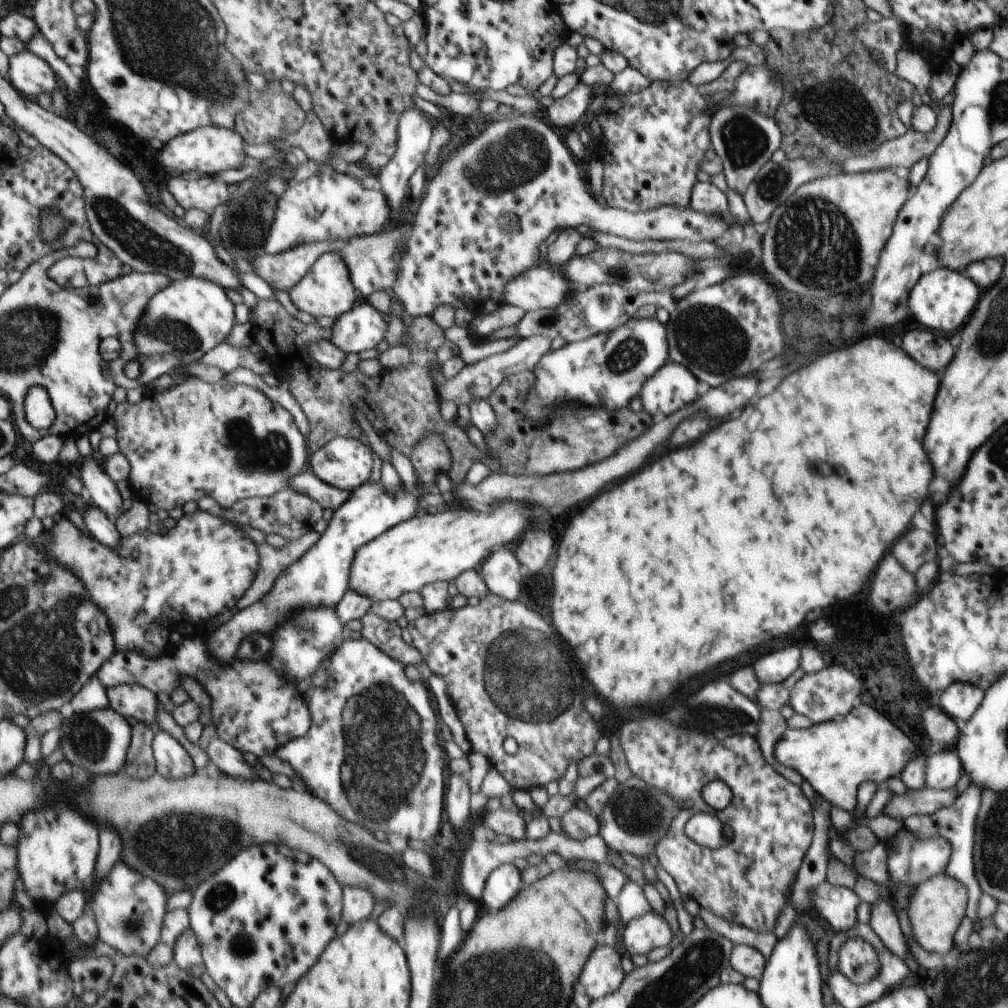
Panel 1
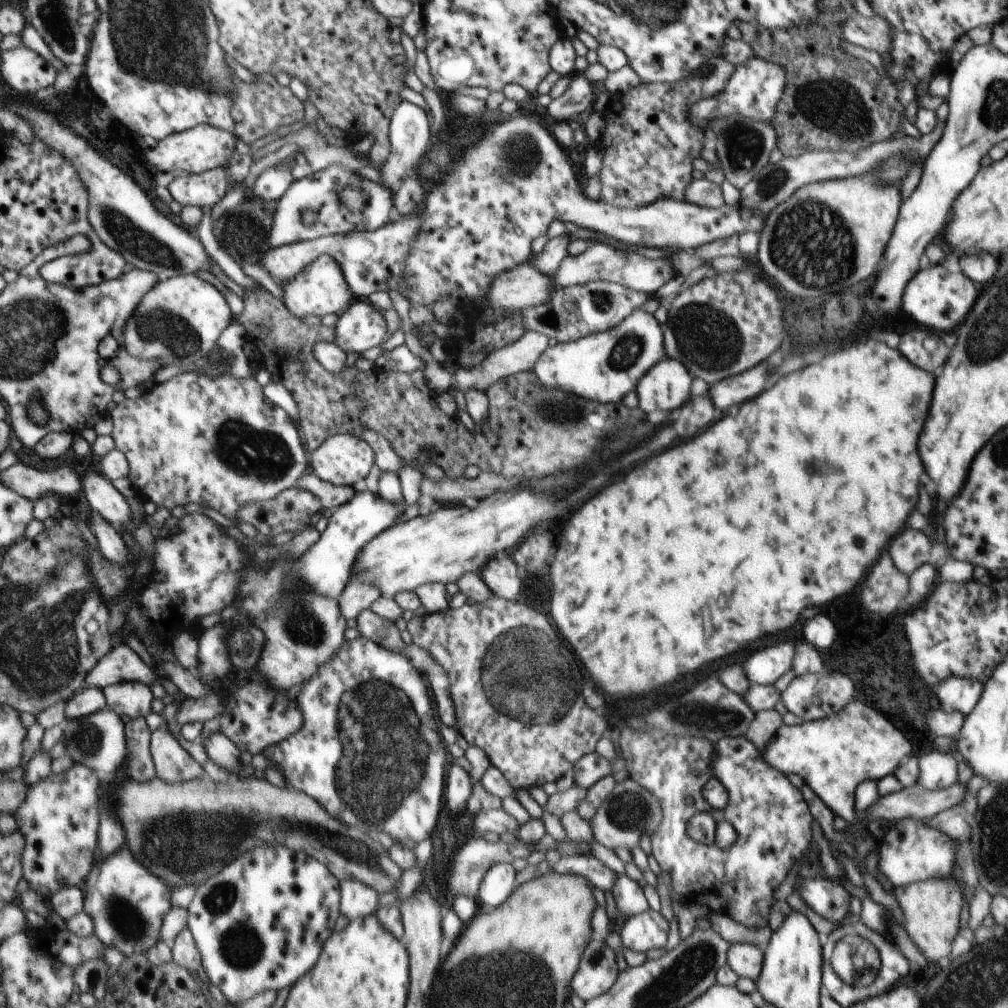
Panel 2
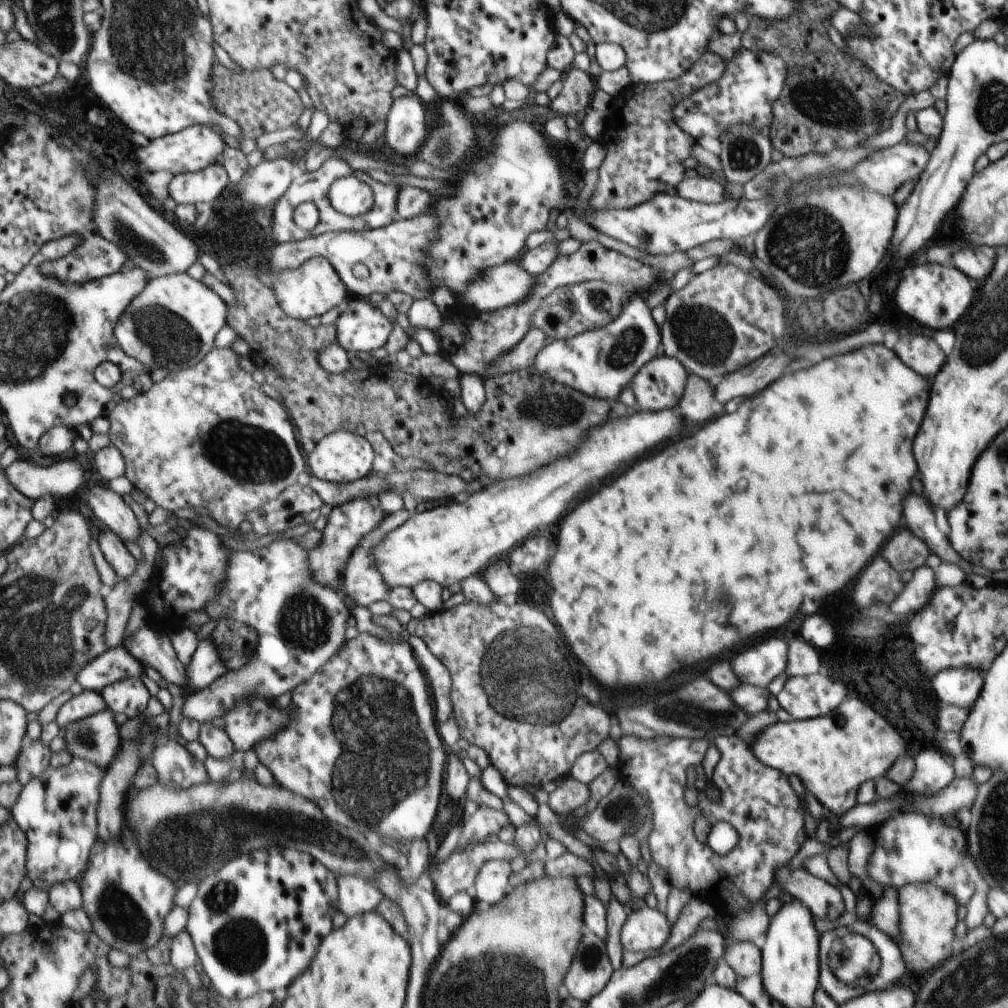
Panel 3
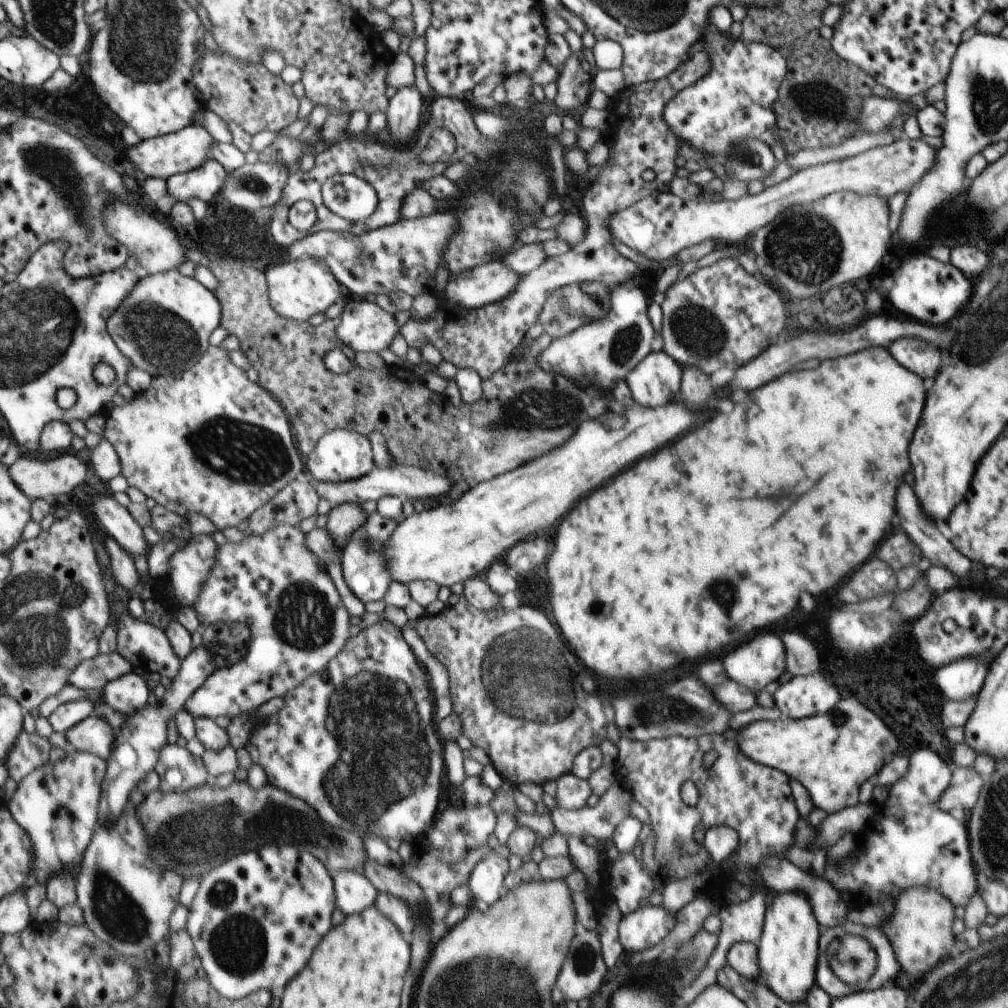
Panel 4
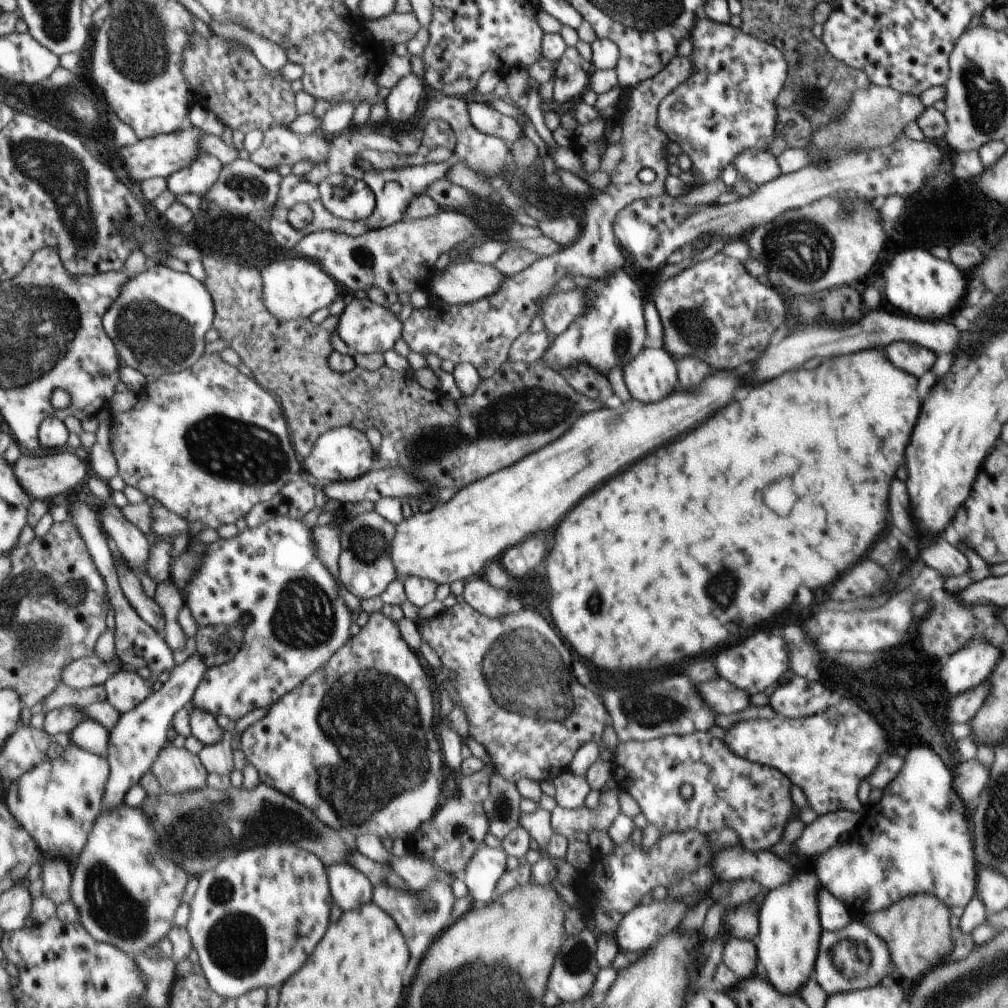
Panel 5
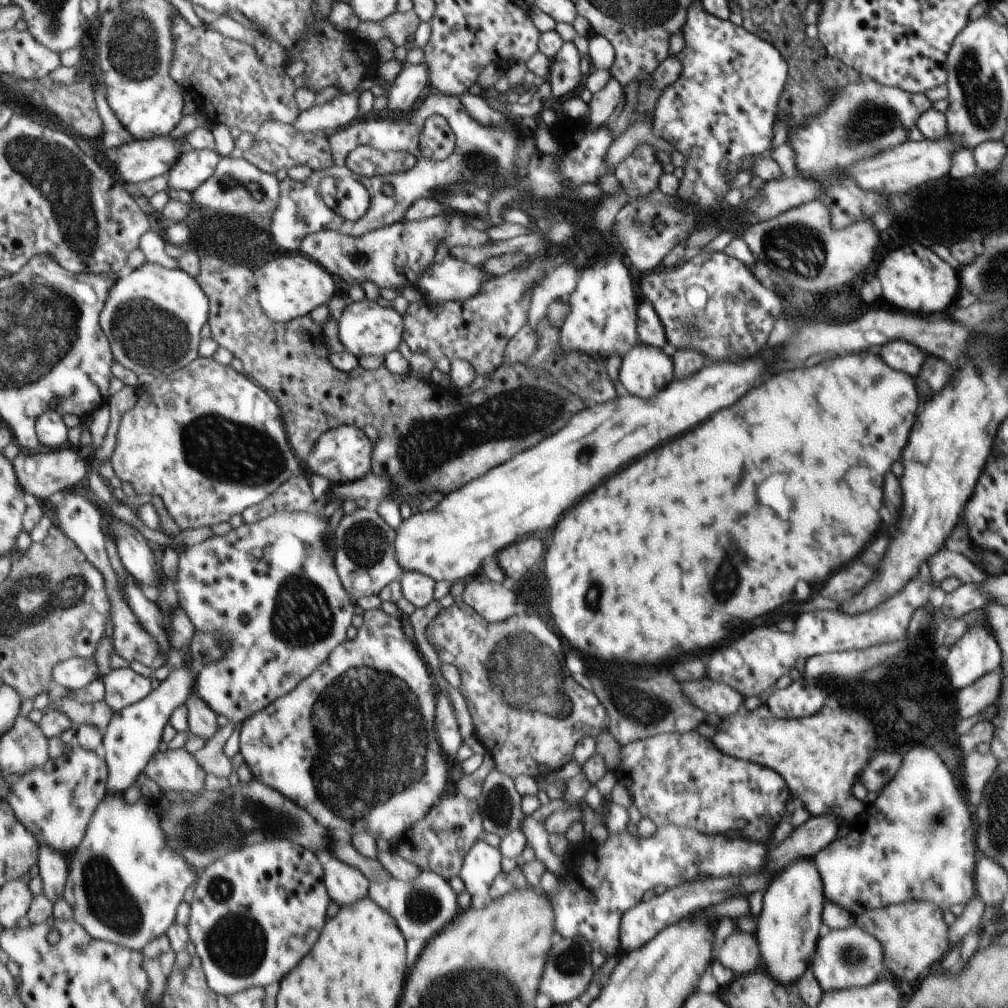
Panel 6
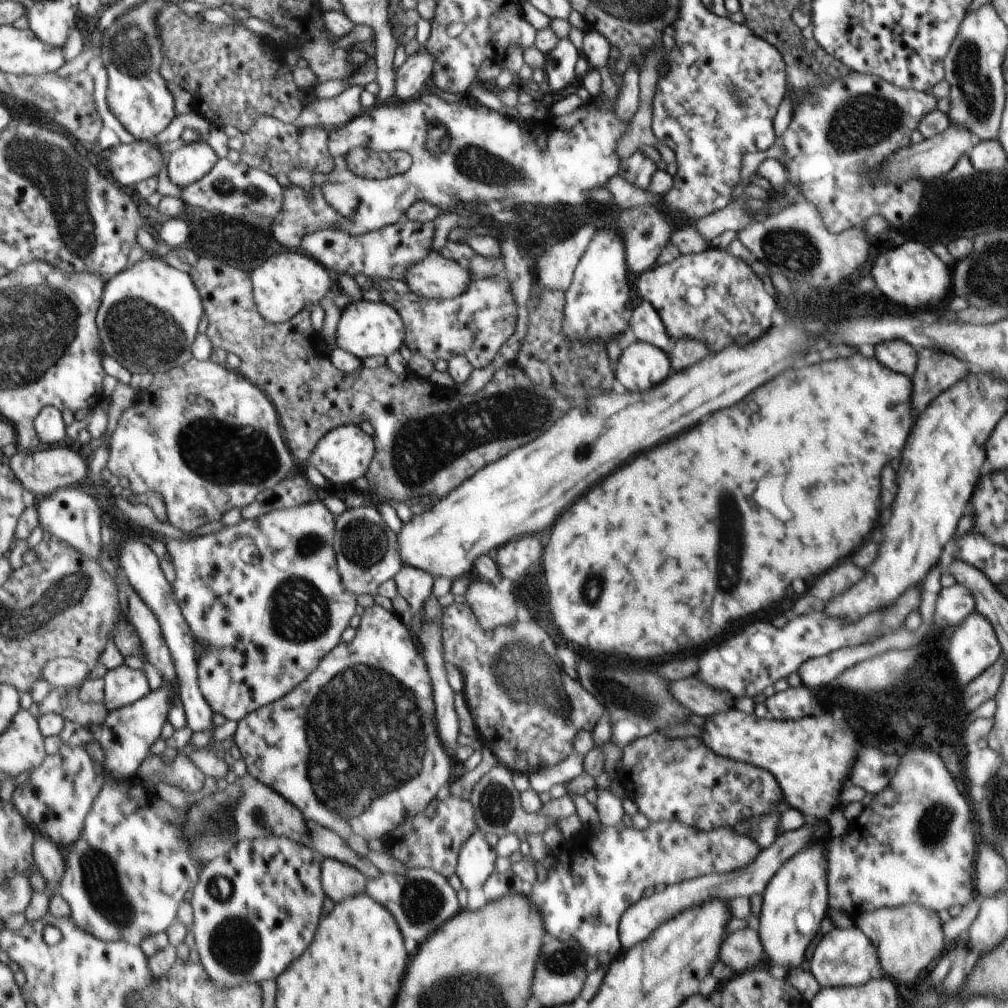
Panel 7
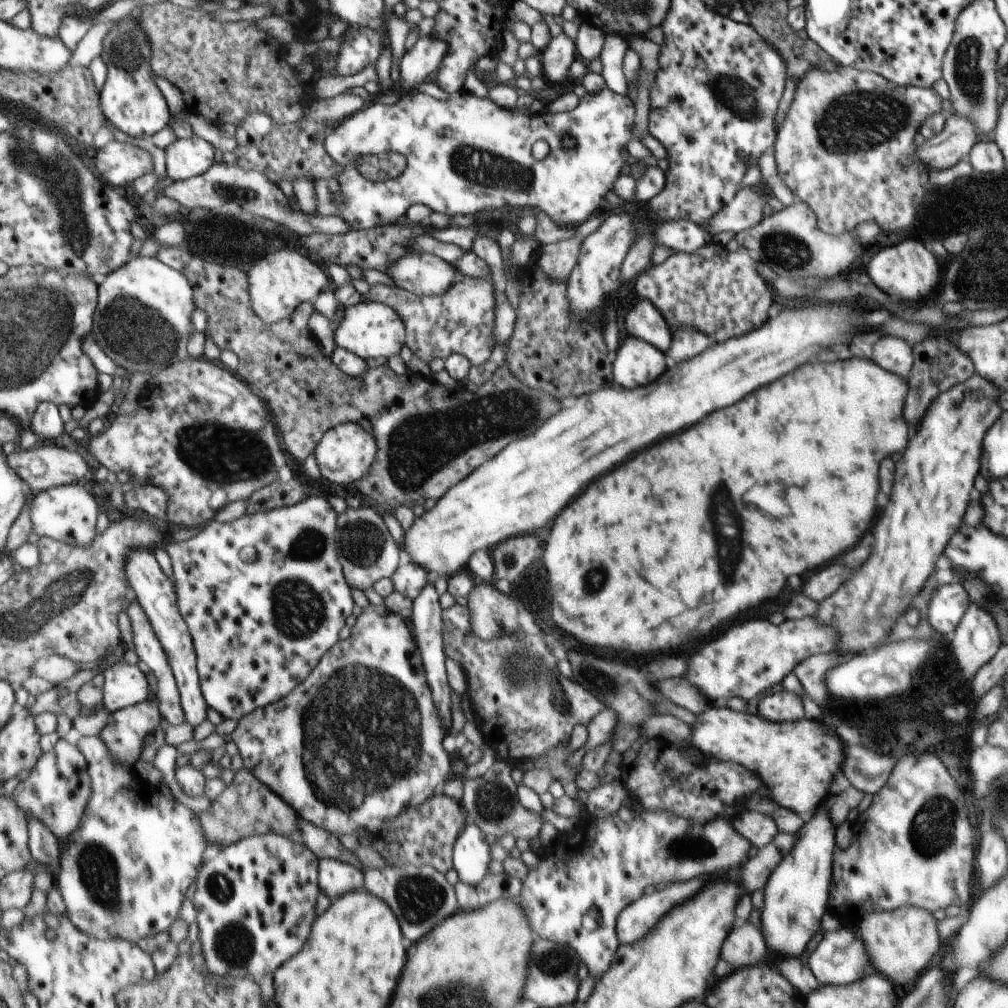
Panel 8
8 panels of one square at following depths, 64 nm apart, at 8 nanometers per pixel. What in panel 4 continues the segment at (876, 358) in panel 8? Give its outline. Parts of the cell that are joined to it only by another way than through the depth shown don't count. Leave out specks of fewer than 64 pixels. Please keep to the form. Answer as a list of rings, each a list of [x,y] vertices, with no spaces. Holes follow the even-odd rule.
[[[899,338],[892,342],[889,351],[904,368],[922,378],[934,377],[940,368],[940,348],[921,338]]]

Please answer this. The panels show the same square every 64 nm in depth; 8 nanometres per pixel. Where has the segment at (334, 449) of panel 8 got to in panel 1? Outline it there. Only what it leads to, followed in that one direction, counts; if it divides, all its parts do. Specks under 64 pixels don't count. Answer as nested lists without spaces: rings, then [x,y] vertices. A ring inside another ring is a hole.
[[[336,437],[312,457],[311,469],[327,483],[353,493],[370,478],[374,456],[354,437]]]

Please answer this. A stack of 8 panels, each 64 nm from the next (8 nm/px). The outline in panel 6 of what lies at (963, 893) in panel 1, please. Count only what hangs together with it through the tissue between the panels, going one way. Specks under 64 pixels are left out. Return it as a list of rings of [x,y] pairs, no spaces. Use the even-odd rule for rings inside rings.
[[[908,901],[881,909],[870,909],[856,918],[856,924],[880,941],[886,974],[908,982],[930,975],[930,970],[948,950],[948,926],[939,906],[931,902]]]

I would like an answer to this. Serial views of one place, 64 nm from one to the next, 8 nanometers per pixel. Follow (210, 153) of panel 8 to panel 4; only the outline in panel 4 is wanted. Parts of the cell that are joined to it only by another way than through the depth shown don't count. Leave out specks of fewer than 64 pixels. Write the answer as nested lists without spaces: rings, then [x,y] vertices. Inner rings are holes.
[[[218,159],[210,160],[199,169],[180,173],[168,179],[169,194],[178,202],[190,202],[192,199],[202,199],[212,203],[221,197],[225,184],[229,179],[227,167]]]

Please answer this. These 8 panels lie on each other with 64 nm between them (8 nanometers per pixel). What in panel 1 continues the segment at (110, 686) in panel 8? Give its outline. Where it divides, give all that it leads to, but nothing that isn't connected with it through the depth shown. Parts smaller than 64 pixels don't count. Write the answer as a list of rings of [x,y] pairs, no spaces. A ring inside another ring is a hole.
[[[132,683],[109,688],[111,706],[129,719],[137,718],[152,726],[159,720],[159,701],[156,692],[147,686]]]

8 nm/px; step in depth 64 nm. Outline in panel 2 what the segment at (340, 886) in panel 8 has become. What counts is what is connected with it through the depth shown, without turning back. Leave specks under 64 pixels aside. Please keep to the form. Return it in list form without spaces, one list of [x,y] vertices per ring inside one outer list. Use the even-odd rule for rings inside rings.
[[[349,879],[342,882],[343,914],[351,921],[375,914],[378,892],[363,882]]]

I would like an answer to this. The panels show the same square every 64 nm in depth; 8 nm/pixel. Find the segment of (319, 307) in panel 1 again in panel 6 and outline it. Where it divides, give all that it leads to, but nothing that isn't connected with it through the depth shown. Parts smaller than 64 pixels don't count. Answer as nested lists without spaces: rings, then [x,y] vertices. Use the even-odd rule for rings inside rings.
[[[301,252],[271,260],[261,266],[257,270],[257,279],[261,305],[276,322],[281,323],[312,314],[318,306],[328,305],[338,292],[334,276],[324,266],[320,266],[318,261],[306,258]]]

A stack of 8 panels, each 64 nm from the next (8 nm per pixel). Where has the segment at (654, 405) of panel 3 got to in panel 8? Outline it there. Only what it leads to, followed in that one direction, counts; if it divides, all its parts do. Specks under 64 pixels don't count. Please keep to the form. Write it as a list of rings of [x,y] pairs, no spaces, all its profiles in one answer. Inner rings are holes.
[[[636,337],[620,342],[614,353],[616,382],[624,388],[646,386],[666,372],[664,354],[659,347]]]

